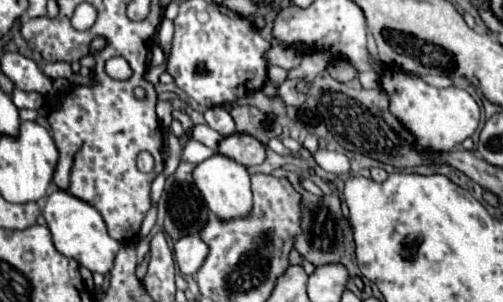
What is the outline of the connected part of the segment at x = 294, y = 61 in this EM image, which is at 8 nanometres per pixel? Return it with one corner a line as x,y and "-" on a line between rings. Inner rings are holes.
273,45
269,51
267,51
267,65
277,65
277,67
283,67
283,69
291,69
291,67
297,67
301,61
301,55
285,45

